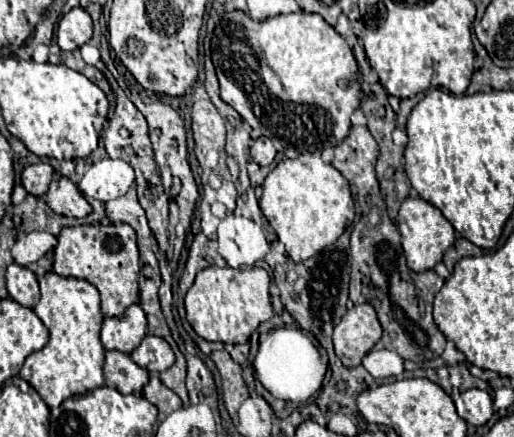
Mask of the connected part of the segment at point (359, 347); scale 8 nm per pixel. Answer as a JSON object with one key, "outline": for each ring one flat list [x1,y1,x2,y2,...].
{"outline":[[370,302,352,306,334,328,334,350,344,366,352,368,362,362,370,348,380,340,382,326]]}

